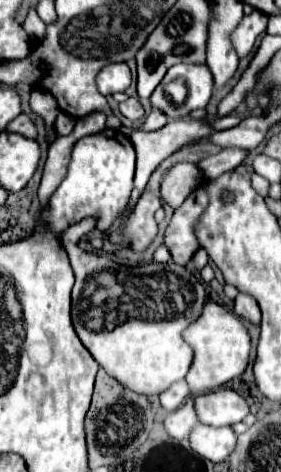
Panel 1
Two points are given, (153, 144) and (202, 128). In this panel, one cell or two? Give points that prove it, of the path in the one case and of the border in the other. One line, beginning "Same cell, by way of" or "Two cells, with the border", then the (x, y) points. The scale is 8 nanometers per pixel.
Same cell, by way of (178, 132)

